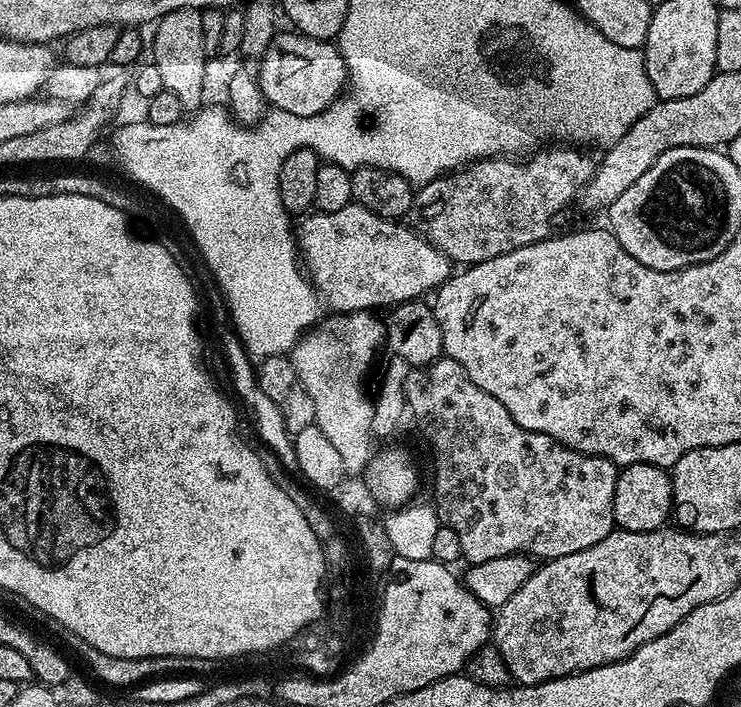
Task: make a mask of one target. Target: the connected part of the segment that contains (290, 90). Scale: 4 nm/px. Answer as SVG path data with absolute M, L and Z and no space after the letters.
M295 30L277 31L276 37L258 60L258 79L265 101L277 112L299 116L322 114L339 100L350 77L335 43L303 36Z

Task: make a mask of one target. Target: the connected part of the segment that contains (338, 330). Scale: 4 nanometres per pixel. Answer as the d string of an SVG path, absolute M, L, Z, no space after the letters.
M372 310L329 315L329 320L327 317L315 328L307 329L290 353L294 370L298 370L298 378L302 378L302 386L314 402L318 430L337 448L345 477L363 477L374 455L374 400L364 393L364 379L380 347L386 344L385 321L376 316Z

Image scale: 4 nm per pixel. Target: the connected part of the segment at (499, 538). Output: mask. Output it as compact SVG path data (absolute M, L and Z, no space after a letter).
M441 358L425 368L408 368L404 402L432 451L436 515L441 525L458 534L462 557L468 564L519 552L540 562L557 560L566 554L578 554L578 550L590 550L613 532L617 465L604 456L587 456L546 434L518 426L510 418L510 410L498 398L486 394L482 386L474 386L458 362Z

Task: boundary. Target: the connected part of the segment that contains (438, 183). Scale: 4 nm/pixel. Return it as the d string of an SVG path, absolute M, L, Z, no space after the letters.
M544 146L539 150L531 153L527 157L525 164L519 164L516 158L493 158L491 160L475 160L457 171L439 176L437 180L432 180L428 184L419 185L418 191L412 197L412 205L406 217L407 223L415 228L425 240L429 240L442 254L446 254L448 259L456 266L471 266L473 264L481 264L490 258L498 258L502 254L510 254L514 250L518 250L527 244L533 244L539 240L546 240L553 235L554 228L552 223L559 218L560 212L567 210L571 204L583 193L584 187L590 182L590 178L596 173L597 161L591 160L587 156L587 151L581 150L576 146Z

